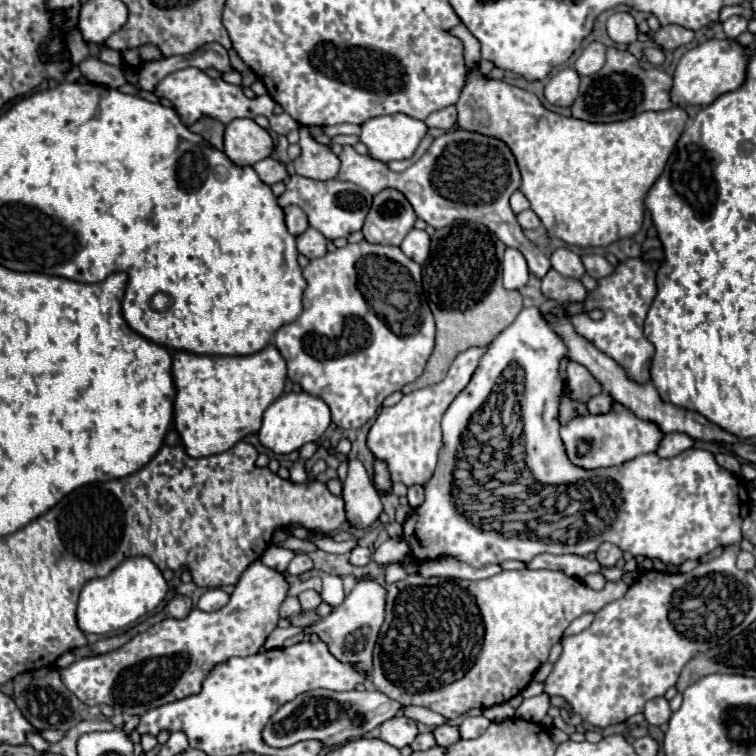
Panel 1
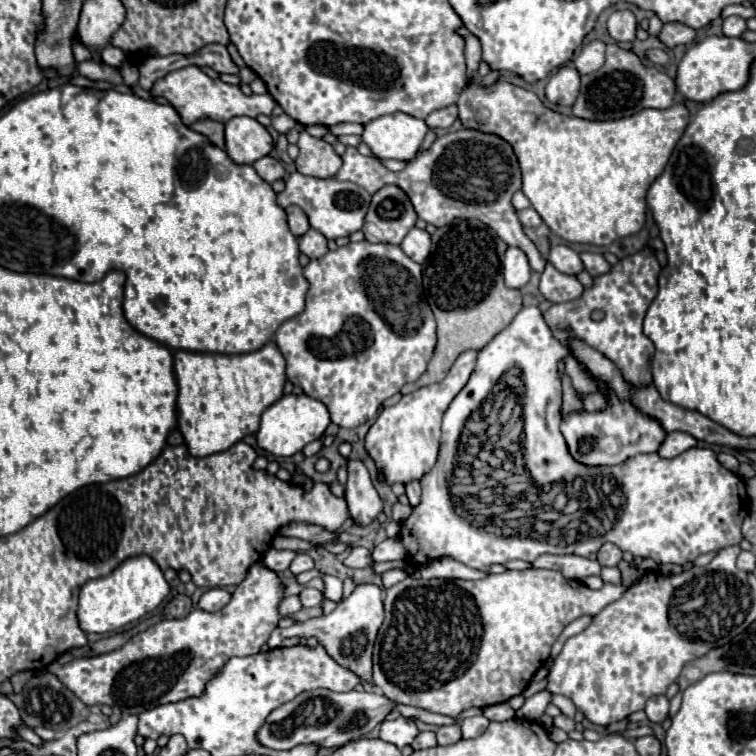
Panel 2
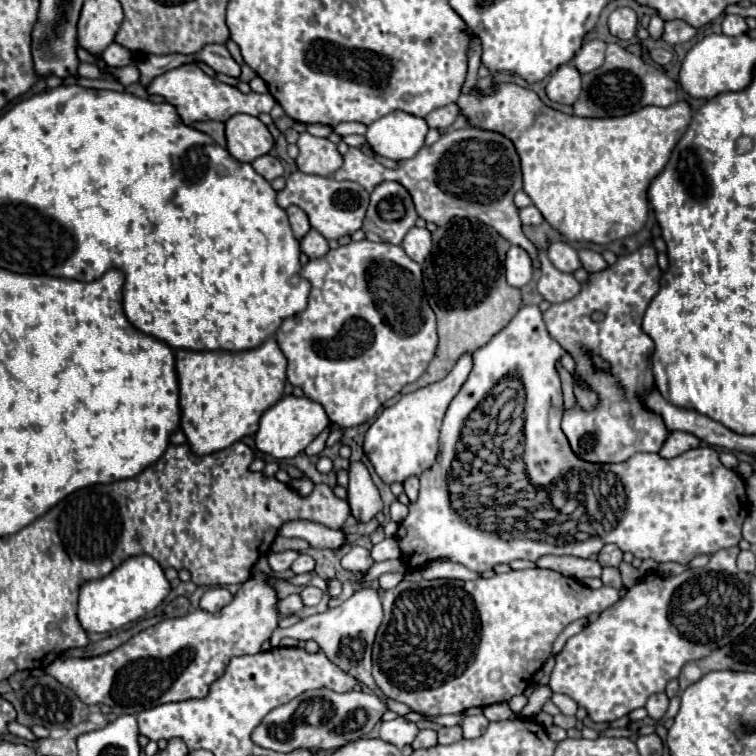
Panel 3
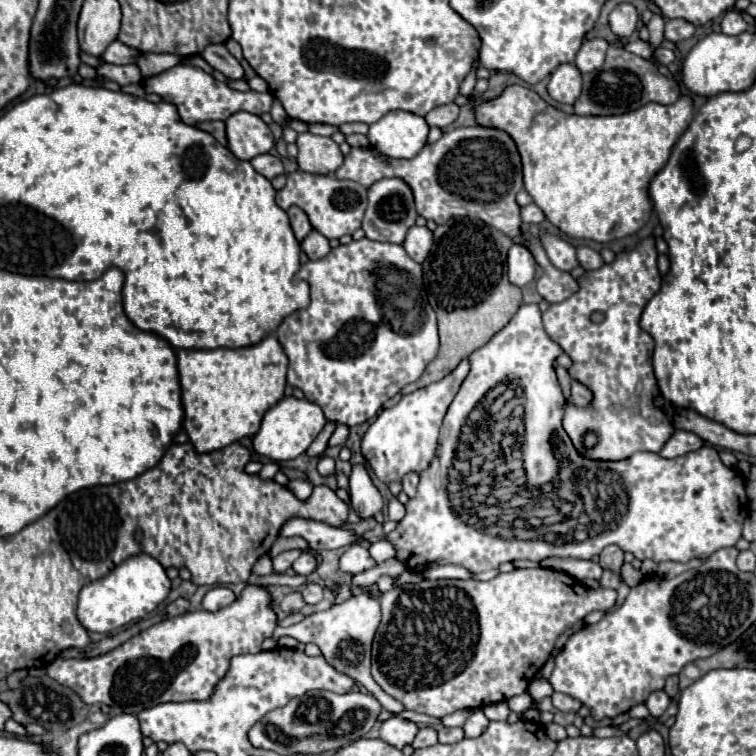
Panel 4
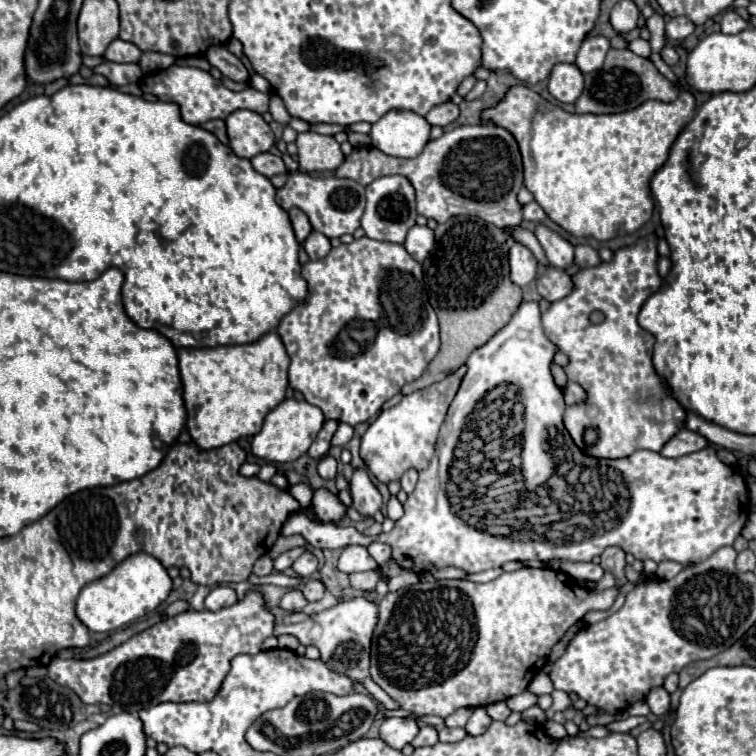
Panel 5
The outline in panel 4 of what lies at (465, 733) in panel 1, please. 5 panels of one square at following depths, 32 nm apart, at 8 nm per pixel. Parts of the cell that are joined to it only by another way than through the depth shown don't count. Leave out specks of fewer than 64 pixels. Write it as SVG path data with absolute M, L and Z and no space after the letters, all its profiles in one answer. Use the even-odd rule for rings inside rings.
M478 710L476 714L472 714L466 720L466 724L464 724L464 736L466 738L476 738L476 736L480 736L486 730L486 726L488 726L488 718L484 716L482 710Z

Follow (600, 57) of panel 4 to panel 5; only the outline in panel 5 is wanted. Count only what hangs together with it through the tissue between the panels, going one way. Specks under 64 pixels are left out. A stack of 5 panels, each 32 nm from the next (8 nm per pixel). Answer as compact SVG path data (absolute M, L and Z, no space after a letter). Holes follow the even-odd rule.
M604 36L586 38L576 56L576 66L580 68L580 72L586 74L586 72L594 72L596 68L602 68L608 48L610 48L610 42Z

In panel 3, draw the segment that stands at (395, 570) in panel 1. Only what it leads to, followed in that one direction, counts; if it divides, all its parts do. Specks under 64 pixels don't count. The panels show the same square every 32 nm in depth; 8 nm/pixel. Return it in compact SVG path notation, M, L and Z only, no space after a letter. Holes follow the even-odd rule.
M390 572L390 574L382 574L380 576L380 588L382 590L388 590L388 588L394 588L400 580L404 578L402 572Z

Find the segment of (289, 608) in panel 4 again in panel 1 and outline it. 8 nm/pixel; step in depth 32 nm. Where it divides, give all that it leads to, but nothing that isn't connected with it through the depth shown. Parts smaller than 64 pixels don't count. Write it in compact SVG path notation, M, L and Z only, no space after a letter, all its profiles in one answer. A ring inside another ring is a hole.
M288 596L284 602L282 602L282 606L280 606L280 618L290 618L290 616L294 616L294 614L298 614L300 612L300 602L298 602L298 598L294 598L294 596Z

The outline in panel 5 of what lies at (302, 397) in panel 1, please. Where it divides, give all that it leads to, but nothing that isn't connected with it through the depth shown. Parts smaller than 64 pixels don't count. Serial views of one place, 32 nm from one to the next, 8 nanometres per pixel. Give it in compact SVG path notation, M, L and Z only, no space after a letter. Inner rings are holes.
M286 398L282 404L278 404L274 410L270 410L268 416L264 418L262 430L252 438L252 452L258 458L262 458L266 462L272 462L272 464L292 462L298 456L306 454L306 450L310 448L310 444L318 436L324 422L326 422L326 418L324 418L324 414L318 406L308 404L306 400Z

